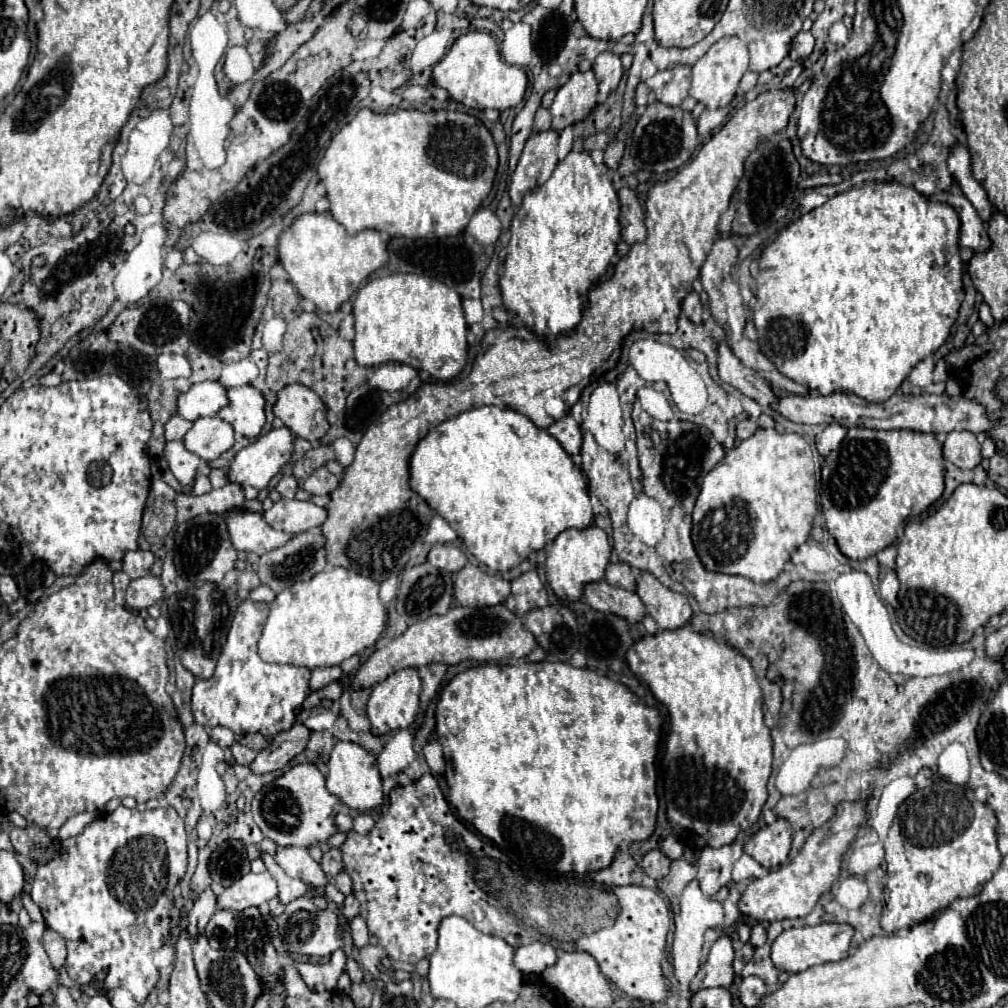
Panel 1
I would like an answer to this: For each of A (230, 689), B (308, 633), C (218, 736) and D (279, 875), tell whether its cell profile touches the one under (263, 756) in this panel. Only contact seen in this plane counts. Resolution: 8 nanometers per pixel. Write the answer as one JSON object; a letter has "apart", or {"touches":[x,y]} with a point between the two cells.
{"A":{"touches":[284,729]},"B":"apart","C":"apart","D":"apart"}

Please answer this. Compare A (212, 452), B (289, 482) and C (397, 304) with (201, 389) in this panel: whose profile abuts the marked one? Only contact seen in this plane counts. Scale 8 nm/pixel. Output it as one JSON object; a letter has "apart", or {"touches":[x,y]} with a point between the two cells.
{"A":{"touches":[204,416]},"B":"apart","C":"apart"}

